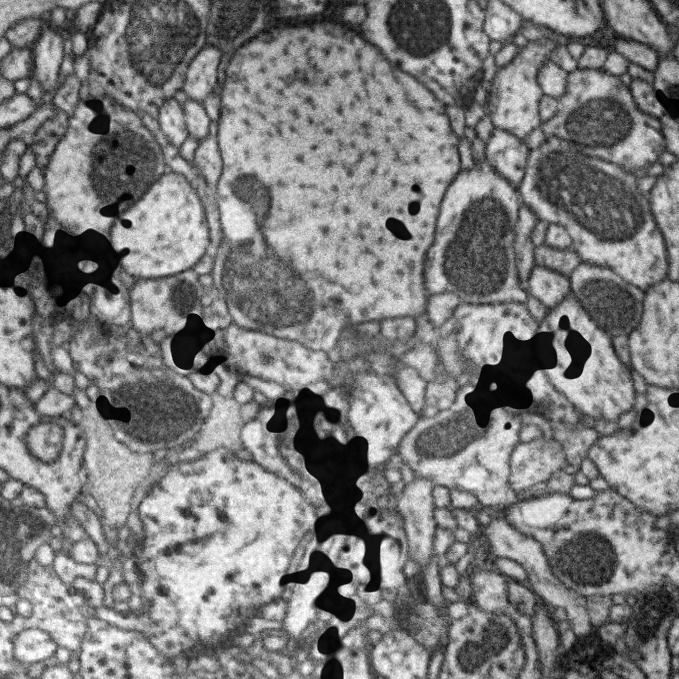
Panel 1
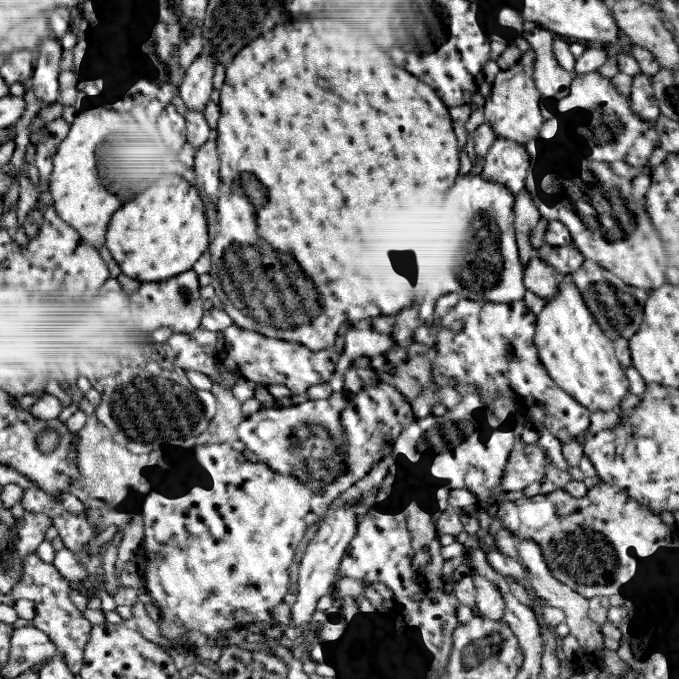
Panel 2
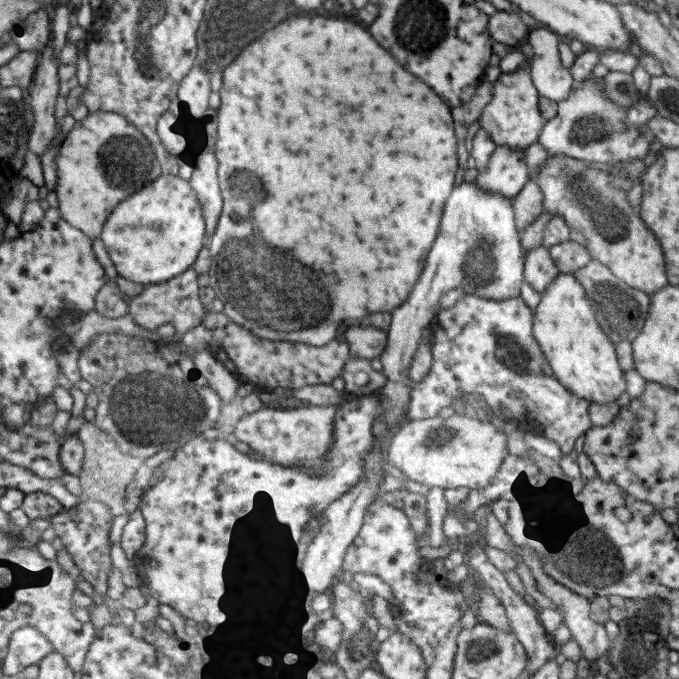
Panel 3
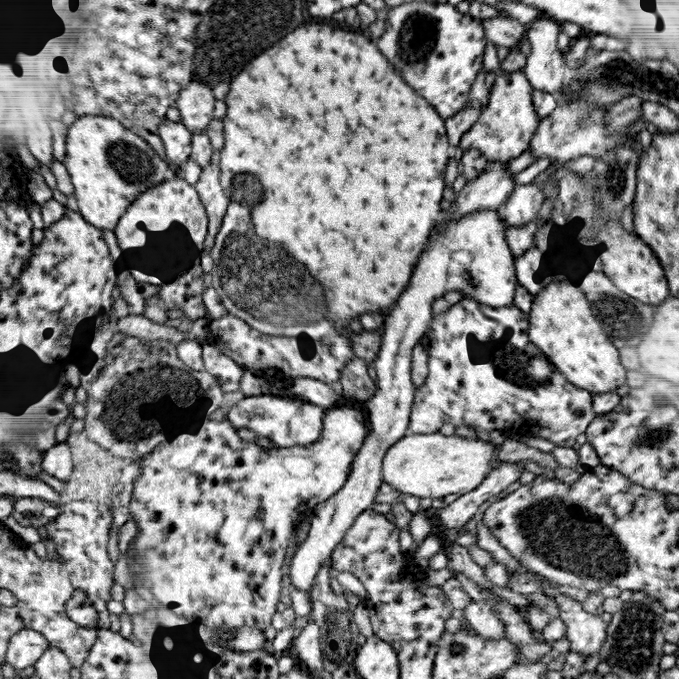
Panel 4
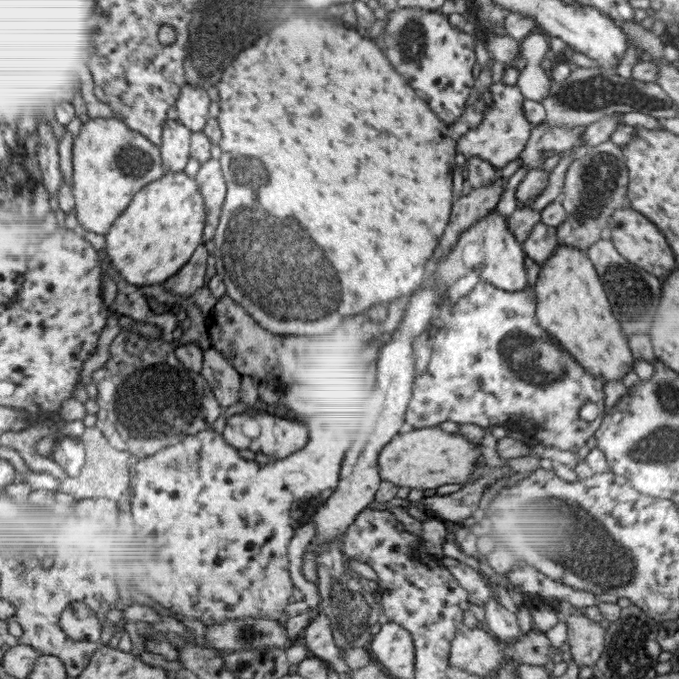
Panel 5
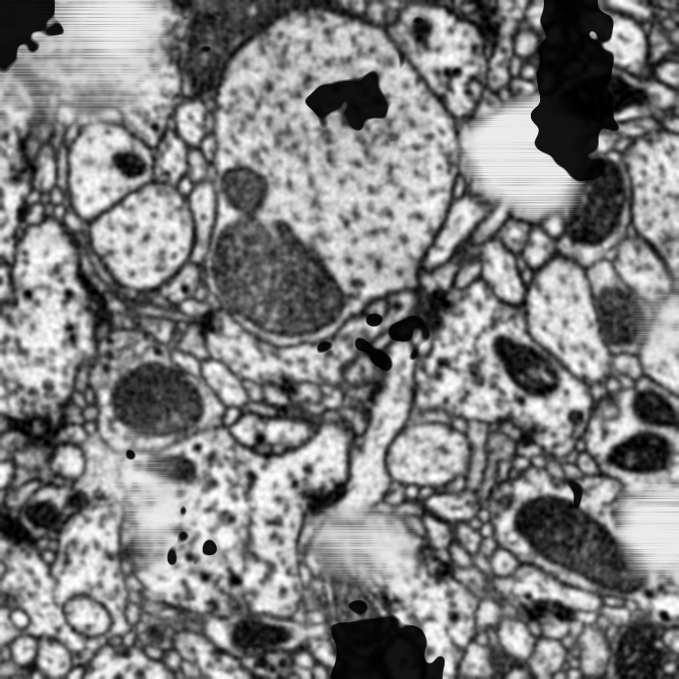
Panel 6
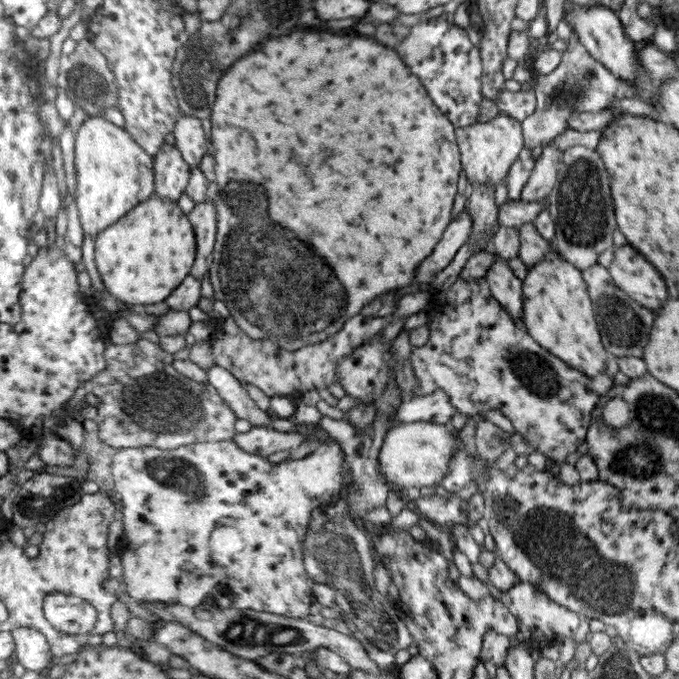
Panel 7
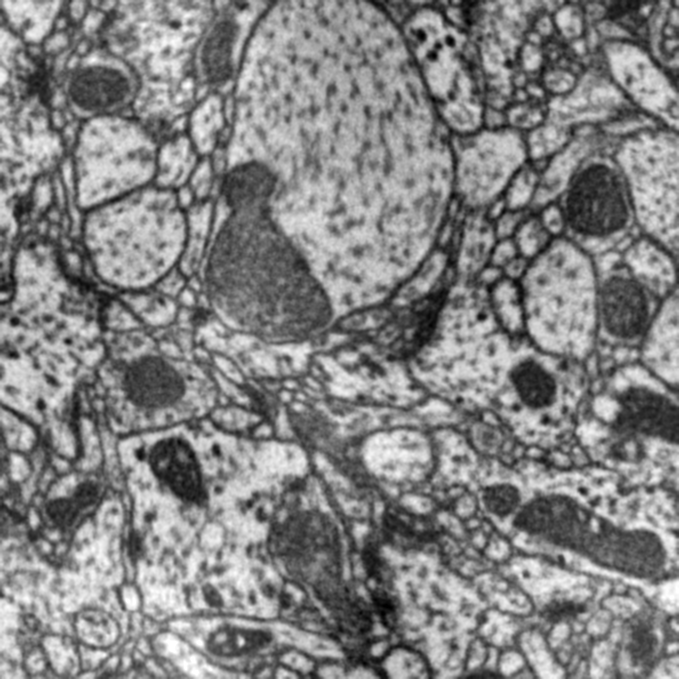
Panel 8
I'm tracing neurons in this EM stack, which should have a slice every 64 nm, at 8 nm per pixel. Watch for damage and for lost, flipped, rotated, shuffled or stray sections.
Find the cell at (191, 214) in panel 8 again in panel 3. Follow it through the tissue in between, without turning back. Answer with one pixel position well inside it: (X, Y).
(204, 181)

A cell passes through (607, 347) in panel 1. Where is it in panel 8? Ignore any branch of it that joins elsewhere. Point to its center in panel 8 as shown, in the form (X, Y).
(560, 302)

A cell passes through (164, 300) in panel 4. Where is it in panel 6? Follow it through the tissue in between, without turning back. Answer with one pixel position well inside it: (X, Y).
(184, 286)

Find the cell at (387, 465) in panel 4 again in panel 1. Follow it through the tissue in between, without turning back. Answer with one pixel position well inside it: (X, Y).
(468, 447)

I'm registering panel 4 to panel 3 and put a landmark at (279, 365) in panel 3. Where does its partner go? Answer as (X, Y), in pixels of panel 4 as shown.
(276, 355)

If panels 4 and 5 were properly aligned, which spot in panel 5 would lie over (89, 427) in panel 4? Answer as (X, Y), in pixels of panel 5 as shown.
(101, 420)

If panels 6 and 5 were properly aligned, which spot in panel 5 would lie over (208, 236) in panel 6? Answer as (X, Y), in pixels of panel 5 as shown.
(217, 218)

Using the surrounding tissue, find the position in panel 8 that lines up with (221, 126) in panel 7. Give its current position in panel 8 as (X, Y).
(246, 94)

